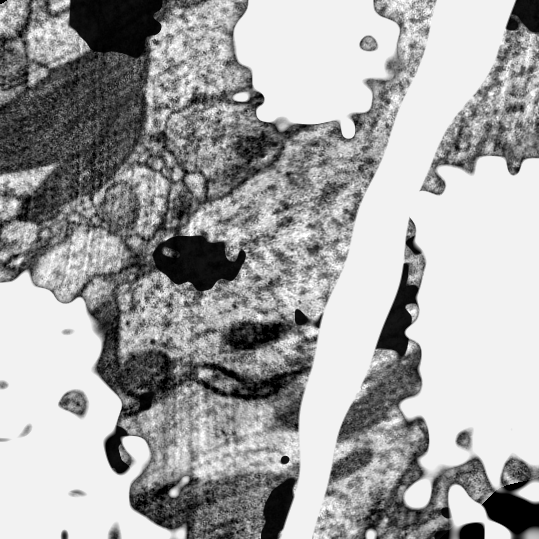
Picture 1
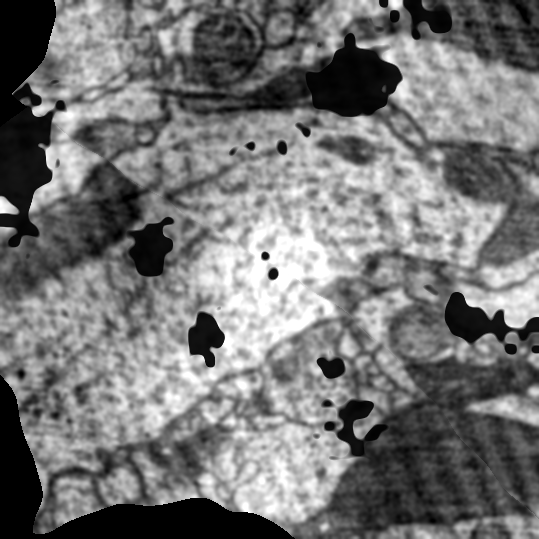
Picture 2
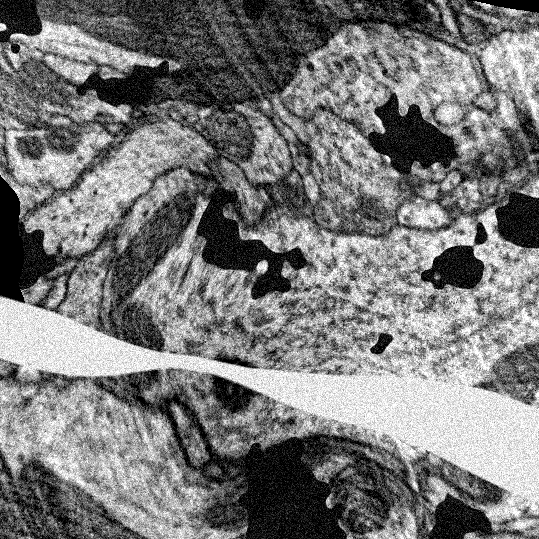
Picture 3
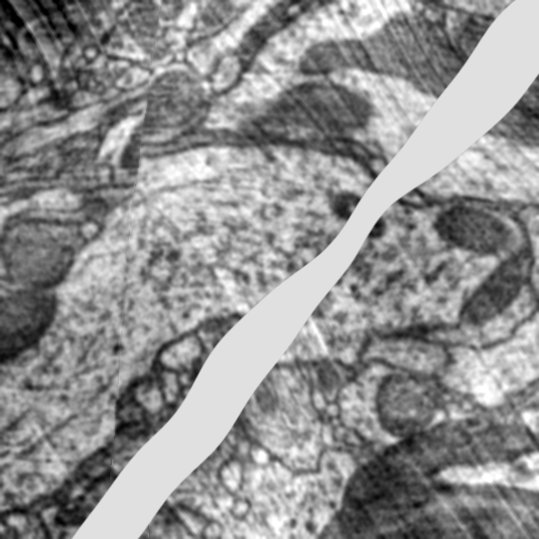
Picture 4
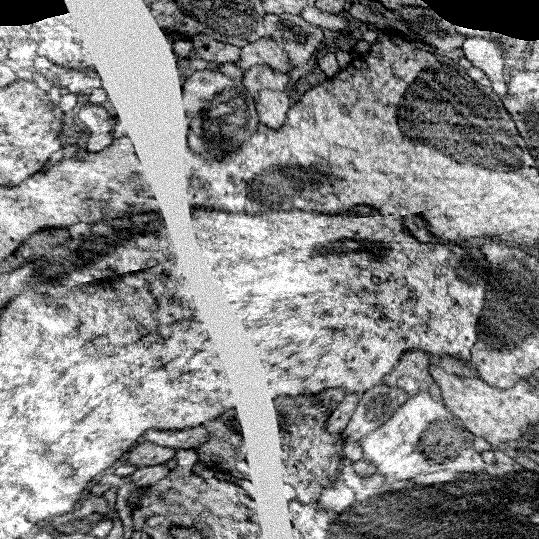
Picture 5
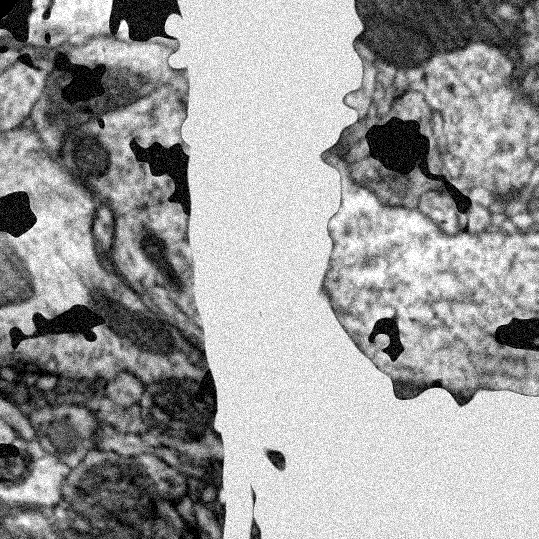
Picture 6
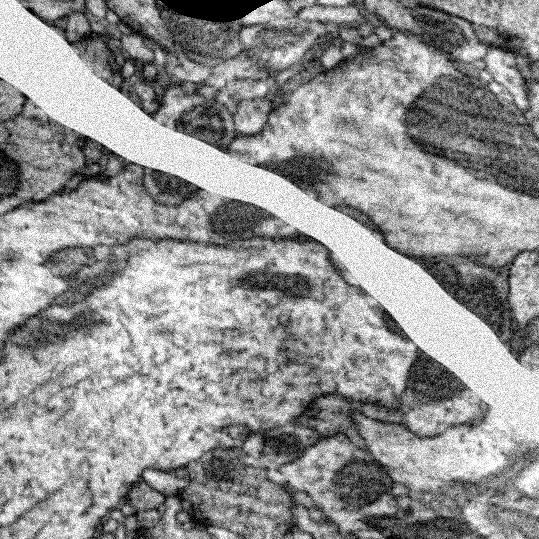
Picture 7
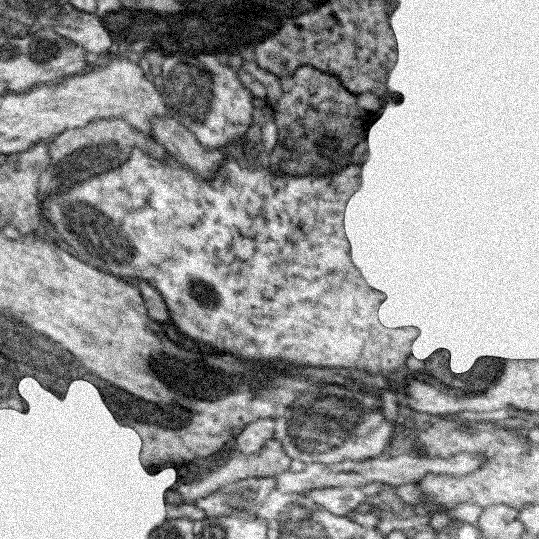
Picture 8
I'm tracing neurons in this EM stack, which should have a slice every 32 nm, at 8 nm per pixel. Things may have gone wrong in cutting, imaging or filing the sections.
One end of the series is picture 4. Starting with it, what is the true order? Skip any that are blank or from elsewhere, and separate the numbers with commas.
4, 8, 3, 2, 1, 6, 7, 5

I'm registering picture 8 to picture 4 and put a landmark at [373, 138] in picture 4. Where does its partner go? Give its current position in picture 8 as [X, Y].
[149, 335]

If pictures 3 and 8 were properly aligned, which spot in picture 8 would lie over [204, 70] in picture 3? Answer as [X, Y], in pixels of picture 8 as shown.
[186, 13]

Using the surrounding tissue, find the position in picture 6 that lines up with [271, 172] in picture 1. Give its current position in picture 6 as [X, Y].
[377, 207]

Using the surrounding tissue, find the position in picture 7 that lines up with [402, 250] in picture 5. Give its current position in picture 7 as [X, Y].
[321, 287]

